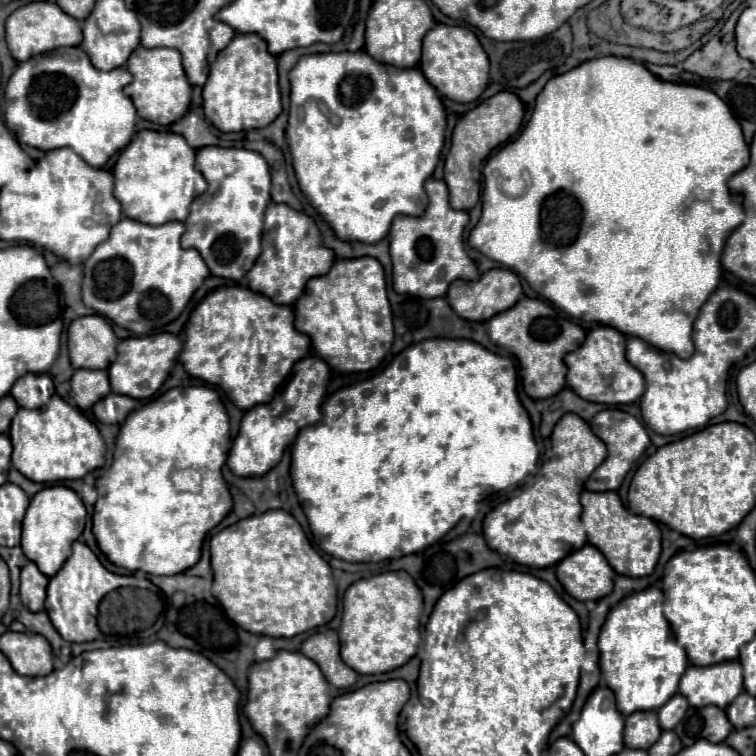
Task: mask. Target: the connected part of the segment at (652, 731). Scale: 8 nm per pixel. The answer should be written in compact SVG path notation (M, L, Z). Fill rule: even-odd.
M632 712L626 716L626 746L648 750L662 734L656 712Z

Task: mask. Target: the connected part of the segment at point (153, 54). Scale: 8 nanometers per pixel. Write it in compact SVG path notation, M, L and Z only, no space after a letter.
M140 46L130 54L126 68L134 76L130 86L126 86L126 94L130 94L138 116L144 120L150 120L160 126L170 126L176 122L182 114L186 114L190 106L190 96L192 96L192 86L184 74L180 52L174 48L144 48Z

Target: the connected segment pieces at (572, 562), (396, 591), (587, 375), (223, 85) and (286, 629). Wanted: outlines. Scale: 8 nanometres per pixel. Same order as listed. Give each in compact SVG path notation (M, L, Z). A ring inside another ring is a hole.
M582 546L558 562L556 576L576 600L600 600L612 590L614 570L596 546Z
M404 570L384 572L354 582L344 594L344 612L342 612L342 626L340 626L342 660L358 674L384 674L406 664L416 654L420 644L420 632L418 632L420 612L422 612L422 592L412 580L412 576Z
M596 326L588 332L584 344L576 350L566 354L564 362L568 366L566 382L568 386L590 402L600 404L630 404L636 402L644 392L644 378L642 372L630 366L630 362L624 356L626 348L626 336L612 328L612 326Z
M236 34L218 54L204 84L204 114L222 132L240 132L268 126L280 112L280 86L276 58L256 34Z
M268 510L258 516L248 516L220 530L210 538L210 556L214 570L214 598L218 598L230 620L252 634L292 638L300 632L328 624L336 614L336 584L332 568L312 548L296 518L284 510Z

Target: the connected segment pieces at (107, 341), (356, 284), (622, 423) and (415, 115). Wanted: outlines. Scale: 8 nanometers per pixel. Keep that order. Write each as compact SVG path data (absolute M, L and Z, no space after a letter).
M104 316L76 318L68 326L68 350L74 368L106 370L114 362L118 338Z
M340 258L334 262L330 272L322 276L314 276L308 280L304 294L294 304L296 326L312 340L318 356L338 372L366 372L380 364L380 360L388 354L394 340L392 326L392 310L386 296L386 280L382 264L376 258Z
M606 408L602 412L598 412L594 416L594 420L590 422L594 434L598 434L598 438L602 438L602 442L606 442L608 448L608 458L602 462L602 466L598 466L598 470L594 470L594 474L588 478L586 482L586 490L594 490L594 492L604 492L604 490L618 490L624 476L628 474L628 470L632 468L632 464L644 454L644 450L650 446L650 438L646 428L628 412L620 410L620 408Z
M358 50L358 52L326 52L326 54L302 56L298 60L298 64L290 70L289 81L291 86L290 108L286 140L288 140L290 152L292 152L294 172L296 172L296 178L298 178L302 192L306 194L310 204L320 212L320 216L334 228L338 238L374 244L388 234L394 216L398 216L398 214L422 216L426 206L428 206L424 182L432 176L432 172L436 168L436 162L438 162L442 146L444 146L444 130L446 130L444 104L442 104L438 92L434 90L434 86L430 86L426 82L422 70L420 68L398 68L392 64L382 64L382 62L370 58L370 54L366 54L364 50Z

